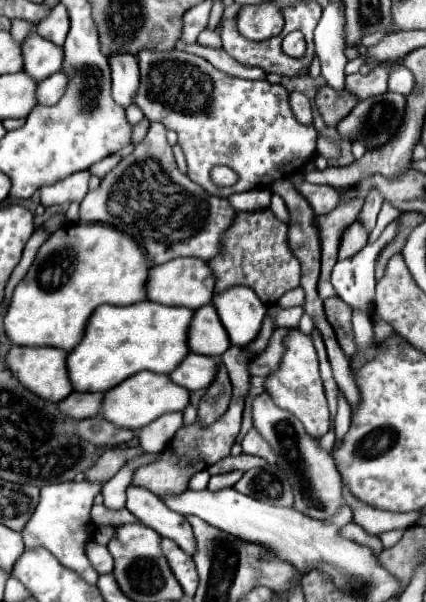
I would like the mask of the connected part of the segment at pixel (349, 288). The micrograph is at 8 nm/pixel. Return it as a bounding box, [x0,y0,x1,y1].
[331,219,399,315]

